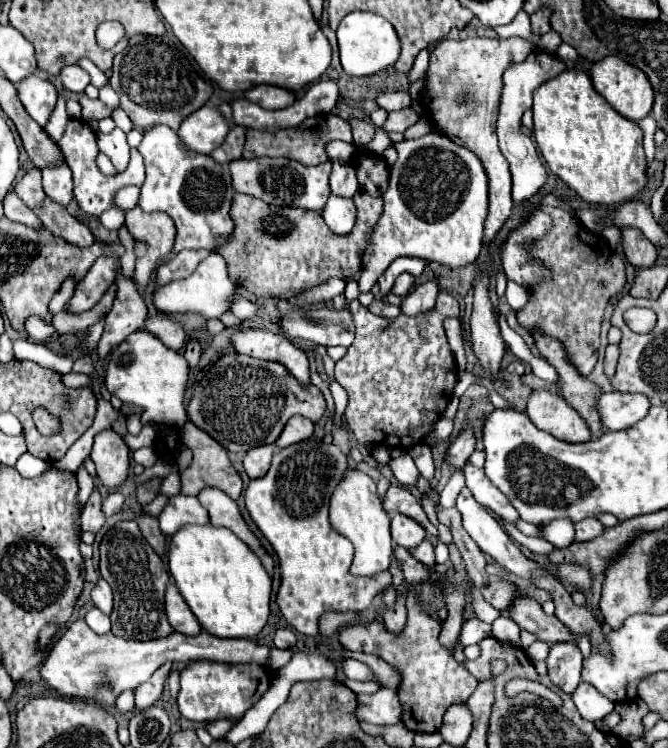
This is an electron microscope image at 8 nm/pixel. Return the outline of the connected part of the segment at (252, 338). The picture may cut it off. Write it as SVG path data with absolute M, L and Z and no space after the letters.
M239 330L233 334L233 346L239 354L255 356L257 360L271 360L287 366L287 370L299 380L301 386L309 386L309 358L303 350L295 348L283 336L271 334L267 330Z

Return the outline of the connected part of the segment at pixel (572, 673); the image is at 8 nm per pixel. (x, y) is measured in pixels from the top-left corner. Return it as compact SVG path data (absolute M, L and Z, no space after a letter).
M553 644L547 656L547 670L551 682L567 694L573 694L581 682L583 670L583 656L577 644Z

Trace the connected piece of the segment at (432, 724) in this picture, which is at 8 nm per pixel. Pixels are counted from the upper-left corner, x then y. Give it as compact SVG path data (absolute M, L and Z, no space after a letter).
M411 592L407 596L407 624L401 636L389 634L379 622L345 626L339 634L341 644L347 650L363 650L367 654L377 654L385 662L401 670L399 700L403 706L403 724L413 732L437 732L441 726L443 712L455 702L465 702L477 688L477 678L471 676L437 640L441 624L423 612L417 596Z

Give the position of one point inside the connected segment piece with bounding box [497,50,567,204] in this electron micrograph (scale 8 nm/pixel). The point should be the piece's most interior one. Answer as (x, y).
(519, 81)

